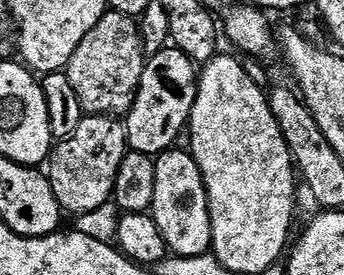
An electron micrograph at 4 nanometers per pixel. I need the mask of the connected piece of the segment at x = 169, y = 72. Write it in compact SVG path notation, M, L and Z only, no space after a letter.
M164 46L160 50L145 59L136 97L126 115L127 147L153 158L169 151L180 131L183 133L189 127L198 77L197 65L181 48Z

